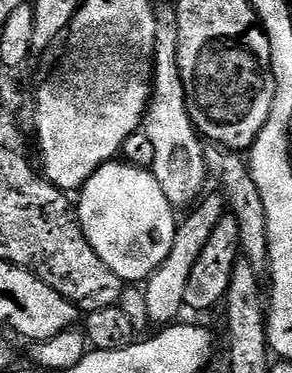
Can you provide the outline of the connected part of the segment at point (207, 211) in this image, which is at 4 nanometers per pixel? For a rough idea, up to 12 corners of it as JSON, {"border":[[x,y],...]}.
{"border":[[205,196],[177,224],[170,255],[143,286],[148,320],[167,327],[185,312],[198,255],[226,215]]}

